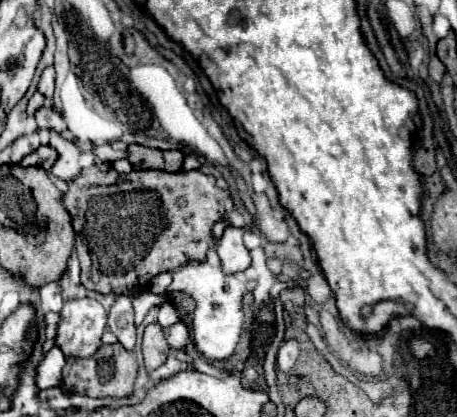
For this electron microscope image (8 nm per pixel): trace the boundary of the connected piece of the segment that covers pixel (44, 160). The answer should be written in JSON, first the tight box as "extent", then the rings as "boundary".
{"extent":[21,145,59,171],"boundary":[[[43,145],[43,147],[39,147],[37,151],[33,151],[31,155],[23,157],[21,165],[23,165],[23,167],[31,167],[31,165],[35,165],[35,167],[43,167],[45,171],[49,171],[49,169],[55,165],[57,159],[59,159],[59,153],[57,153],[53,147]]]}

